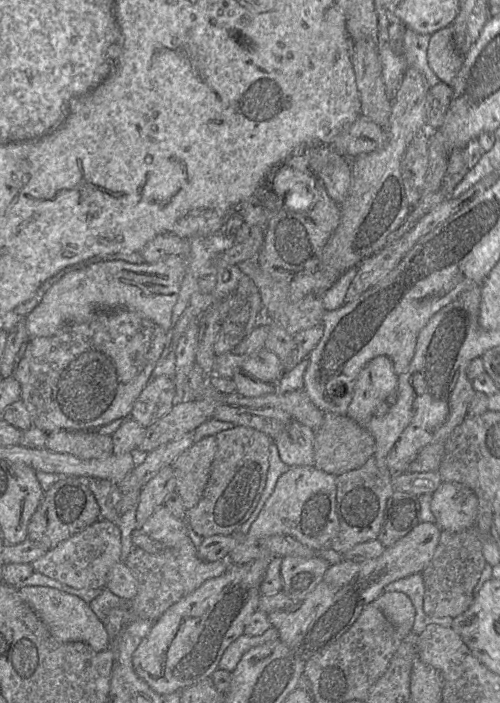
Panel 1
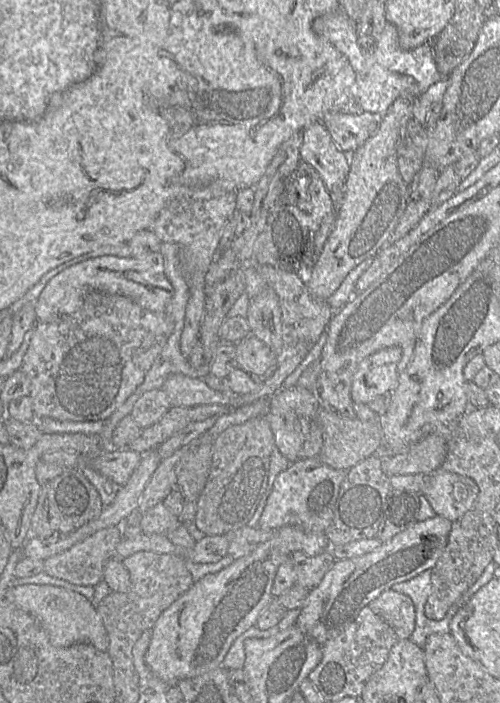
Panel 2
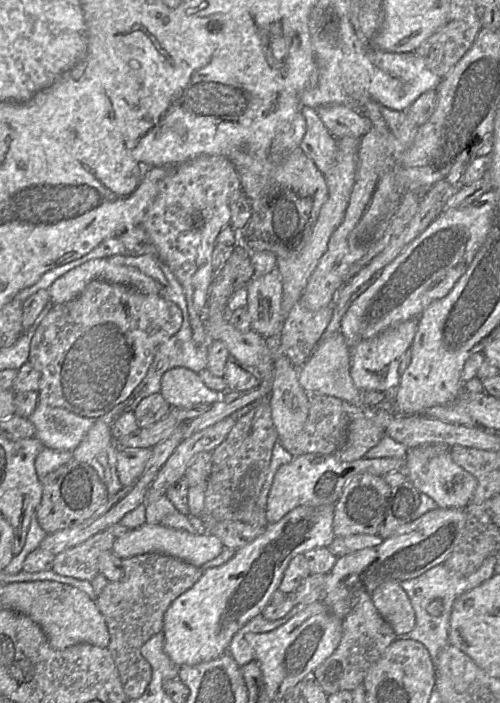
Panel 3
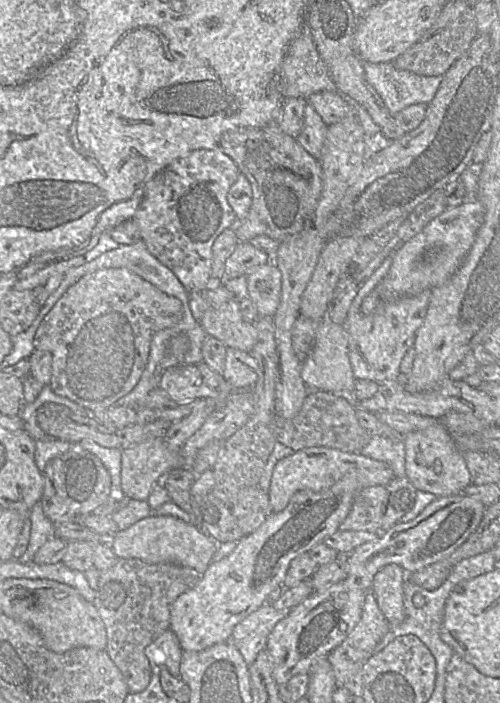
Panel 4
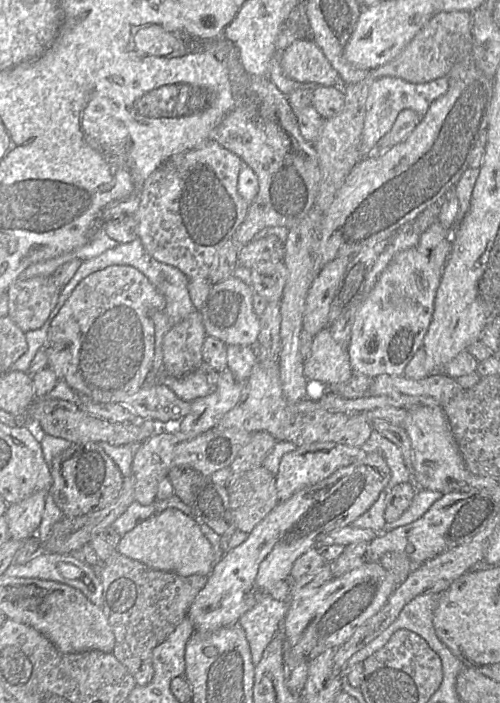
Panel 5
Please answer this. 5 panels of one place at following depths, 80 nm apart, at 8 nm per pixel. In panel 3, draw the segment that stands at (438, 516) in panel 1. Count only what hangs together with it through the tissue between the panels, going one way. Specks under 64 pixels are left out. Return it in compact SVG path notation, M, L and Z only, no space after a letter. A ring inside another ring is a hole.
M422 444L408 449L403 471L413 486L431 497L440 508L466 508L477 487L476 478L452 460L450 447L446 445Z

